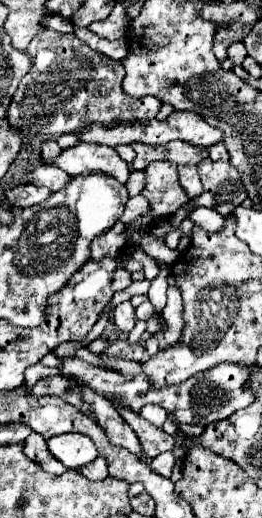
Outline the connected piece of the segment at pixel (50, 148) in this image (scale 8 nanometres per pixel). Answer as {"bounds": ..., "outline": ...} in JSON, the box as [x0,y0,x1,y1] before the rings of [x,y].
{"bounds":[41,138,61,164],"outline":[[[53,138],[43,140],[41,148],[43,148],[43,158],[47,164],[53,164],[53,158],[57,158],[57,152],[61,152],[61,148],[57,146],[57,142]]]}

